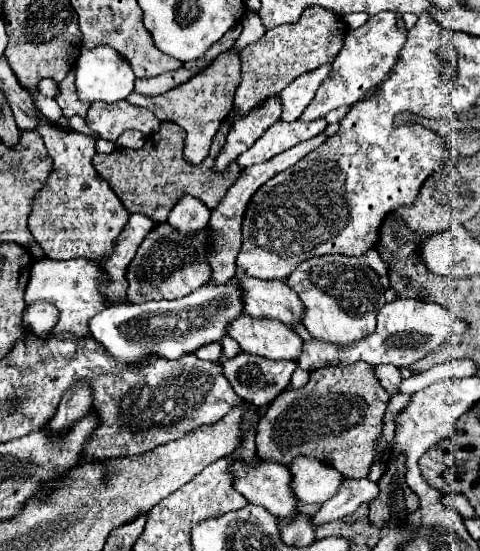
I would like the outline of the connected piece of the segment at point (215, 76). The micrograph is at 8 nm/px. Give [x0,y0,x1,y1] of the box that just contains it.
[126,53,240,163]

